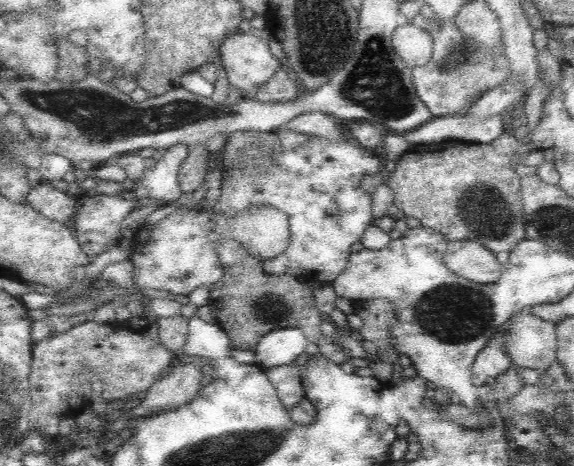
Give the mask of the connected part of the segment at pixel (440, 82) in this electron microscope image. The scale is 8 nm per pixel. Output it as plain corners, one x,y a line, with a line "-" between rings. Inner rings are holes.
449,18
439,24
433,40
433,56
429,62
413,68
413,84
417,88
417,96
427,104
433,116
467,114
485,92
507,82
507,78
513,74
511,62
505,56
503,38
491,50
483,50
459,30
455,18

